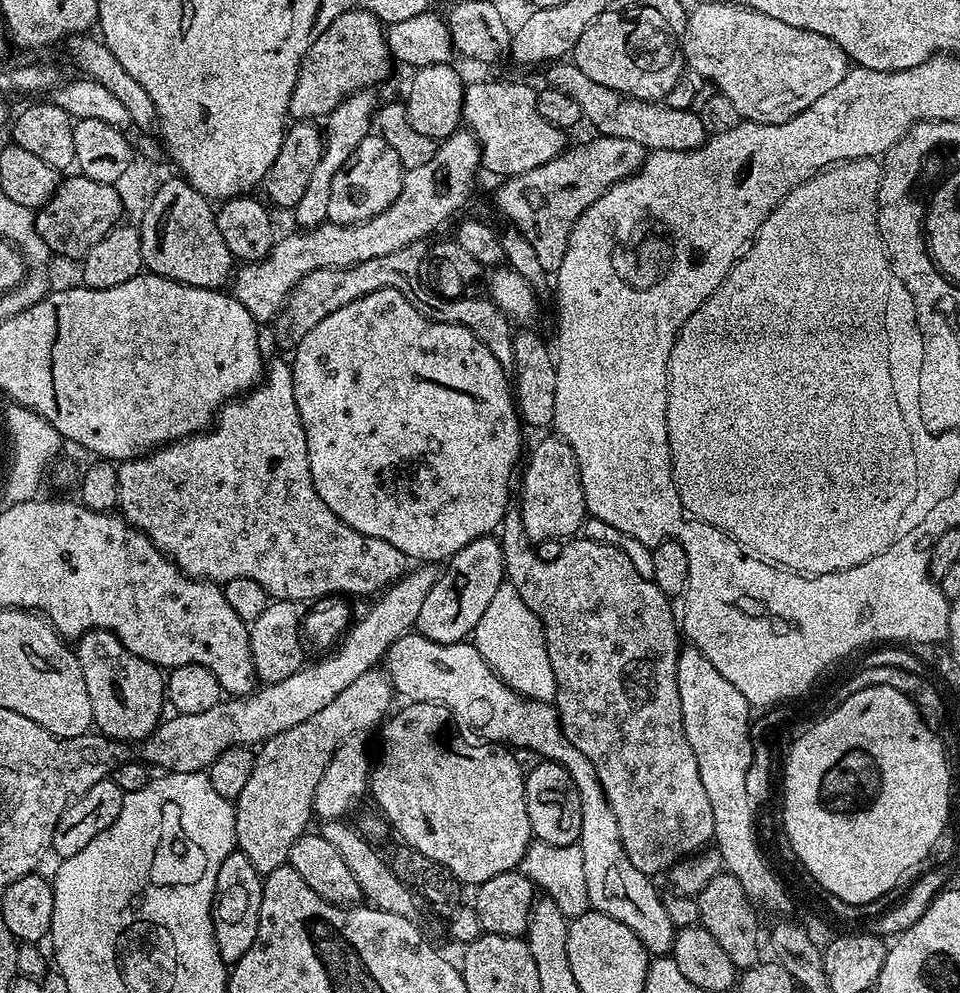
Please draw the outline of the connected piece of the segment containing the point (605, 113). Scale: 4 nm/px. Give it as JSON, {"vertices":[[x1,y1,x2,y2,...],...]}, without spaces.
{"vertices":[[553,62,547,65,546,72,547,87,578,102,581,117,585,121,589,120,601,136,630,138,630,142,638,142,646,150,658,148,689,152,704,144,704,120,692,108,674,110,674,106,663,102,632,100,614,90,606,90,606,86,598,86,598,82,590,82,590,78,586,78,586,74,582,74,582,70,578,70,578,66,571,62]]}

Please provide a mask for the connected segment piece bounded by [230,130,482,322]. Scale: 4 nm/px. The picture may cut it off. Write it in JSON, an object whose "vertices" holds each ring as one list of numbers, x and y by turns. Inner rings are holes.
{"vertices":[[457,130,453,136,447,136,437,143,434,158,430,158,426,166,414,166,405,171,402,190,398,190,398,198,394,198,394,202,390,202,390,206,382,210,382,214,364,220,360,224,325,222,319,224,317,228,292,230,289,236,281,235,272,245,272,252,265,260,244,262,235,269,230,281,231,295,235,296,238,302,242,302,246,310,250,310,250,314,256,321,275,321,282,305,296,289,296,284,302,282,302,278,306,278,306,274,319,268,349,268,358,262,366,262,369,258,380,258,382,254,394,254,394,250,402,250,411,244,427,241,427,236,435,228,442,227,467,202,468,195,476,184,476,171,479,173,481,168,480,144,476,137,471,131]]}

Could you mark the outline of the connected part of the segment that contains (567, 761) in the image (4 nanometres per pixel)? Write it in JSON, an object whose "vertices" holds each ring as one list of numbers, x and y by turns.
{"vertices":[[413,630,390,646,387,664,386,675,392,681,392,691,397,697,405,696,403,699,413,704,444,704,451,719,477,732,481,741,512,750,525,748,528,752,537,752,540,755,537,757,552,760,562,766,570,778,574,778,578,798,582,798,582,830,578,843,582,850,589,905,595,911,622,922,622,926,630,926,630,930,638,934,638,942,642,942,653,957,669,955,677,929,672,927,670,914,666,914,661,893,656,893,653,881,638,870,630,858,626,858,618,818,614,818,614,810,608,805,602,782,598,782,598,774,590,758,586,758,586,754,582,754,570,738,566,738,555,703,529,700,514,691,489,666,486,658,482,658,472,642,443,644]]}

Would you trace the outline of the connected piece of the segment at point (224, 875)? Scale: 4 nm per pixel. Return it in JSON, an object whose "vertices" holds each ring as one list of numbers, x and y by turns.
{"vertices":[[234,851,226,854,222,867,218,870,218,882,214,882,214,898,212,899,212,925,214,938,218,942,218,954,222,954,225,965,237,964,254,946,254,938,258,934,258,918,262,906,262,890,264,882,262,874,246,858,246,854]]}

